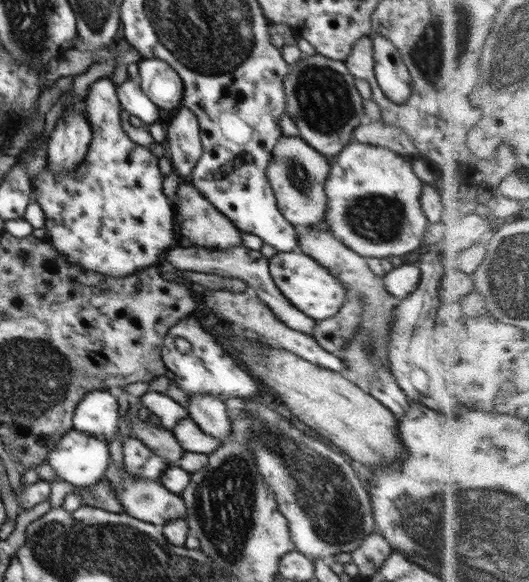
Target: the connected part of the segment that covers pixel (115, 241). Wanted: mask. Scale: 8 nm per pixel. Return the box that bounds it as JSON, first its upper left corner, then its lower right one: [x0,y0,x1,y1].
[32,76,180,278]

